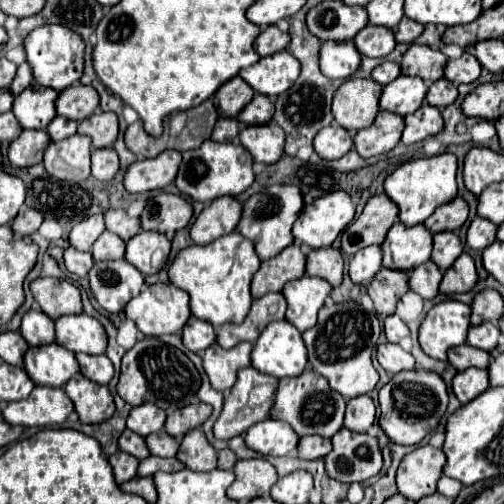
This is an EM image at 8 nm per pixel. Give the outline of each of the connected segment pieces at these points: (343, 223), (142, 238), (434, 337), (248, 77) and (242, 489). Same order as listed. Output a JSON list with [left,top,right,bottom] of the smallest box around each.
[[294,191,356,249],[126,231,172,275],[420,301,470,361],[240,51,300,97],[228,457,276,503]]

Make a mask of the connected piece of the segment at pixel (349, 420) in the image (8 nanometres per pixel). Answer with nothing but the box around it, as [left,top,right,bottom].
[344,395,376,433]

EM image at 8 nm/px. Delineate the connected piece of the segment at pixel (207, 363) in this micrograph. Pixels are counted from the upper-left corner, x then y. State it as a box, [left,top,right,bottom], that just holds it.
[204,343,250,393]

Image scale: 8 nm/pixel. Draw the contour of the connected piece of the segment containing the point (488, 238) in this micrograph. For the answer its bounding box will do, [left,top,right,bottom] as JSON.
[466,217,496,251]

